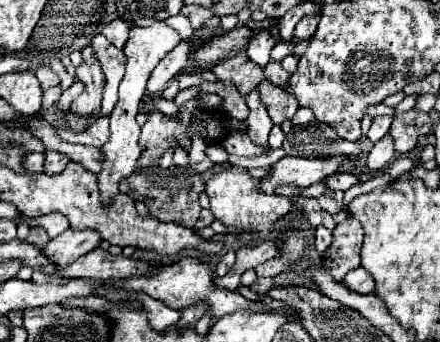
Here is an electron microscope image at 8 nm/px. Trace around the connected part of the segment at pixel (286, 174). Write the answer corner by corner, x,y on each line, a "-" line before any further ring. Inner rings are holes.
286,155
276,165
272,165
270,173
260,179
258,189
272,195
280,185
296,185
296,187
310,187
320,183
324,177
336,173
338,165
344,157
330,157
330,159
304,159
304,157
290,157

